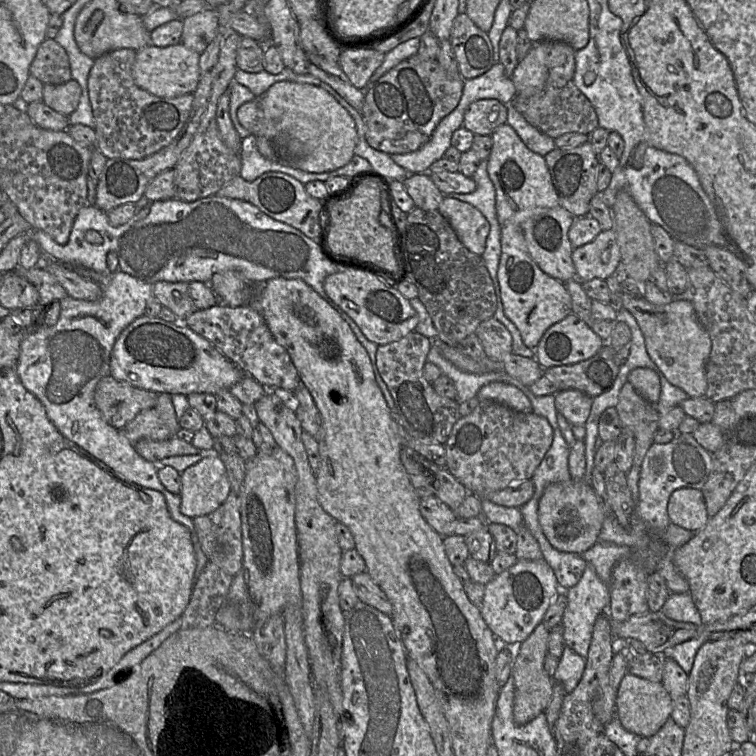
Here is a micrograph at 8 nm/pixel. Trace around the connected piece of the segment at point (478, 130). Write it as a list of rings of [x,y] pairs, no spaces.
[[[497,99],[472,102],[464,113],[463,127],[474,135],[491,136],[495,129],[507,121],[507,107]]]

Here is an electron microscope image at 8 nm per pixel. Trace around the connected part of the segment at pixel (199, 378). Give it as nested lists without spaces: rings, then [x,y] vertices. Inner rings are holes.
[[[146,314],[135,319],[118,336],[110,359],[110,375],[135,387],[156,393],[184,394],[208,393],[215,395],[220,390],[230,389],[244,373],[226,358],[211,342],[190,329],[184,321],[165,321]]]

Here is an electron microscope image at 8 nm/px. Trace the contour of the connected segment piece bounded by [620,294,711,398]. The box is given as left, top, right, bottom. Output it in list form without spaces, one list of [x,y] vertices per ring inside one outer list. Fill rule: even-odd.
[[[627,294],[621,295],[620,303],[636,319],[650,358],[668,382],[691,398],[705,396],[706,364],[711,352],[711,339],[697,317],[693,303],[689,300],[674,300],[668,304],[655,305],[644,297]]]

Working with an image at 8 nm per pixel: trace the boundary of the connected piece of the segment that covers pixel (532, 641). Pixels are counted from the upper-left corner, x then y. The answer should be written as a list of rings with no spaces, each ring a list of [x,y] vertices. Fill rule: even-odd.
[[[541,622],[516,649],[511,675],[515,685],[513,720],[518,726],[523,726],[539,714],[544,713],[551,701],[553,678],[549,677],[544,670],[544,660],[548,654],[549,634],[550,631]]]

